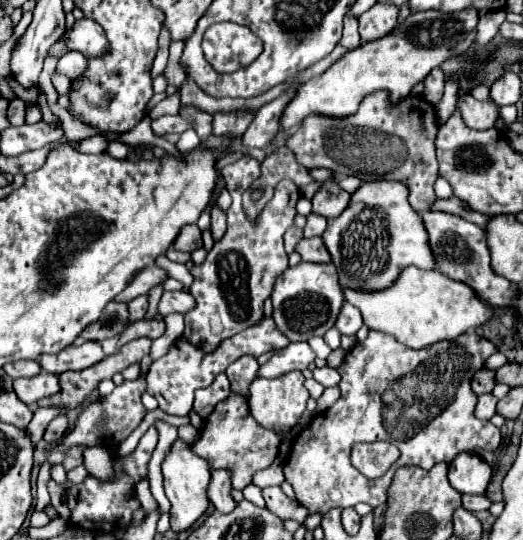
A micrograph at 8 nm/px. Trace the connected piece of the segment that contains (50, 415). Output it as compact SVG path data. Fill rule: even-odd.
M43 407L43 409L35 411L31 423L27 425L27 431L31 433L33 443L37 443L37 441L43 439L43 433L45 433L47 425L51 423L51 419L55 419L61 413L63 413L63 409L59 409L59 407Z

